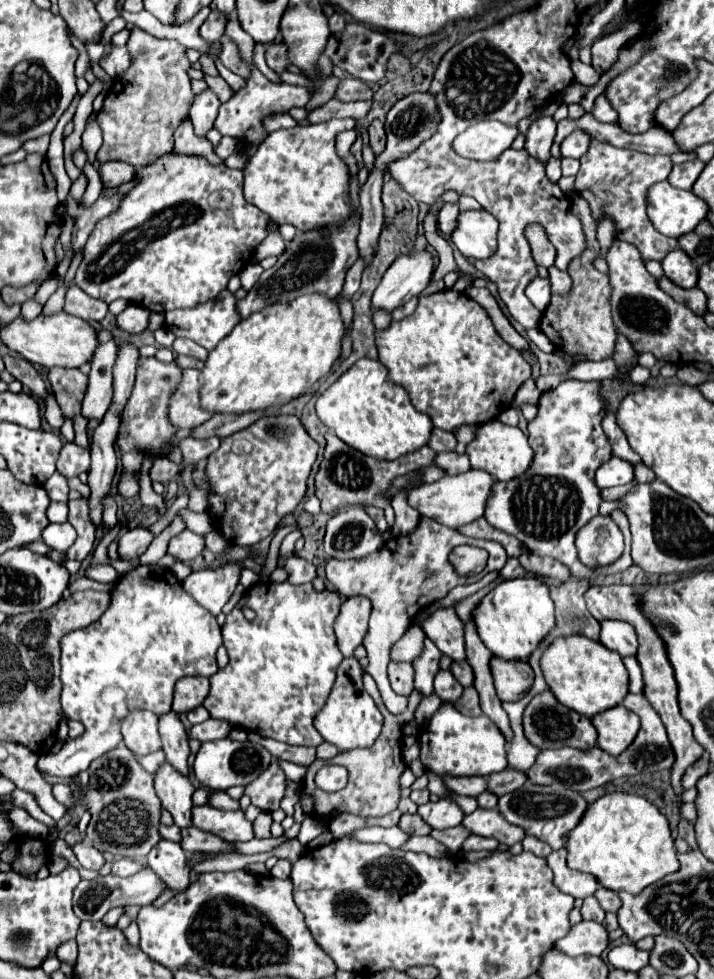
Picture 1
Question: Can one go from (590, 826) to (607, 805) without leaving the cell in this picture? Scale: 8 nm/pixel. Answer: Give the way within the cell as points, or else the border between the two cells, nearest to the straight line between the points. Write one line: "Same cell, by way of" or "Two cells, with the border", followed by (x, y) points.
Same cell, by way of (599, 813)

